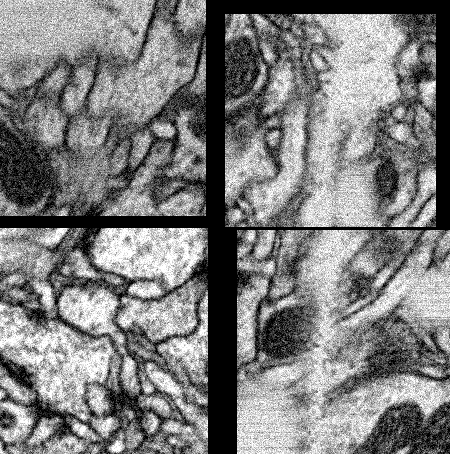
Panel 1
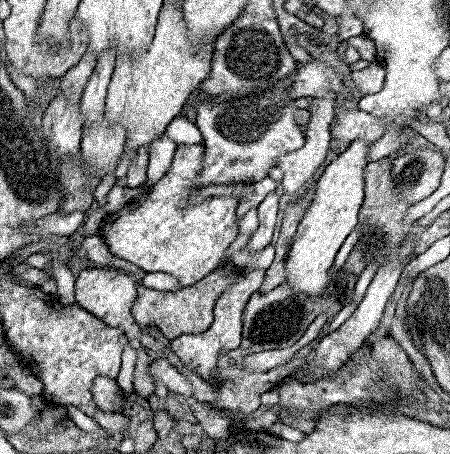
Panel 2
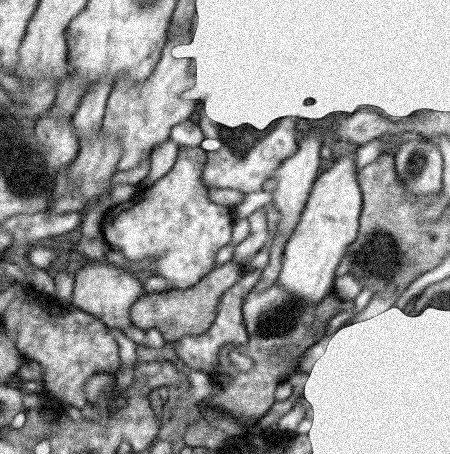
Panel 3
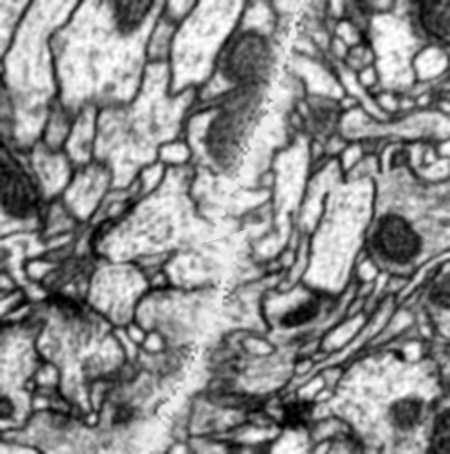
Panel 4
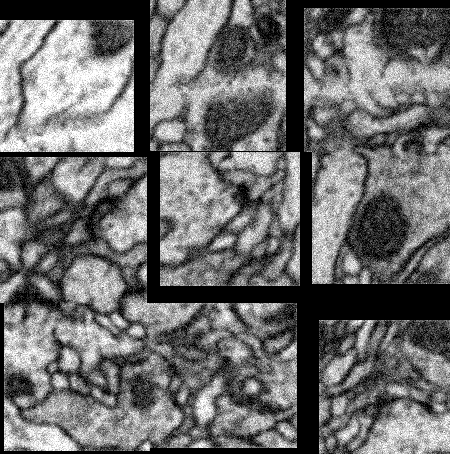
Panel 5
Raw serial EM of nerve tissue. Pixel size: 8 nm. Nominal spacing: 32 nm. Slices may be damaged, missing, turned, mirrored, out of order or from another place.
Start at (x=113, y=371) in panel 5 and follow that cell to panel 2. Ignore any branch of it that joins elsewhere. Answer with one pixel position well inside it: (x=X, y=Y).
(x=106, y=394)

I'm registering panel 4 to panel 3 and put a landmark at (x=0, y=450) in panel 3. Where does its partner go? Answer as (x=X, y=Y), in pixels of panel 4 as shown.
(x=12, y=453)

